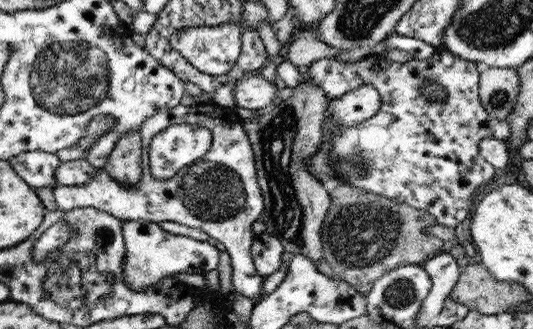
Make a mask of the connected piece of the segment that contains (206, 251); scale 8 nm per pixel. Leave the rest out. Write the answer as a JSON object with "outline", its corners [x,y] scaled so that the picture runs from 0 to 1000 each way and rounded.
{"outline":[[[295,675],[229,681],[229,705],[236,733],[236,793],[233,845],[244,878],[266,884],[296,860],[313,836],[347,827],[355,833],[396,830],[396,818],[411,818],[411,793],[418,793],[420,751],[415,742],[396,742],[394,733],[373,733],[366,720],[310,708]]]}

